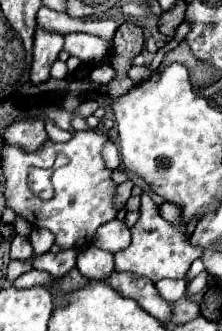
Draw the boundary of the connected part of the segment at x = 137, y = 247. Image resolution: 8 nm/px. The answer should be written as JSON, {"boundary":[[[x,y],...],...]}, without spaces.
{"boundary":[[[142,192],[140,218],[132,226],[132,244],[126,250],[116,252],[116,270],[118,272],[130,270],[150,278],[152,282],[158,282],[162,278],[184,278],[188,266],[200,256],[202,256],[202,248],[190,244],[186,232],[182,232],[178,226],[170,226],[170,222],[166,222],[160,216],[158,204],[150,198],[150,194]]]}

